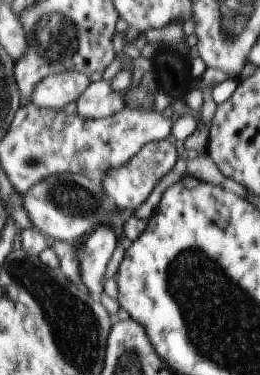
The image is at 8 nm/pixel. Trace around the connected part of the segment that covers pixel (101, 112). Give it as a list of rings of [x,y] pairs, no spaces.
[[[101,79],[89,84],[76,105],[80,119],[102,119],[123,110],[126,100]]]

